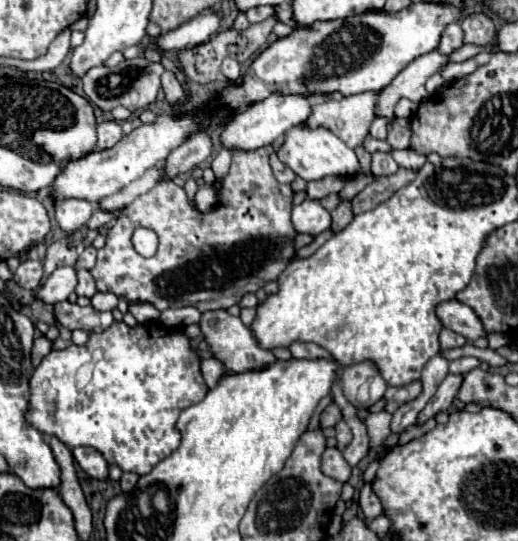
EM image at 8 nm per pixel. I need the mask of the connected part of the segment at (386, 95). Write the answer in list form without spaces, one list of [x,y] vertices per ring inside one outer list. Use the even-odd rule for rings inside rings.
[[[430,51],[416,61],[412,61],[404,71],[400,71],[390,85],[380,89],[376,99],[376,117],[392,117],[394,105],[406,97],[416,105],[422,105],[428,99],[428,91],[424,87],[426,79],[434,73],[440,73],[448,65],[448,55]]]

